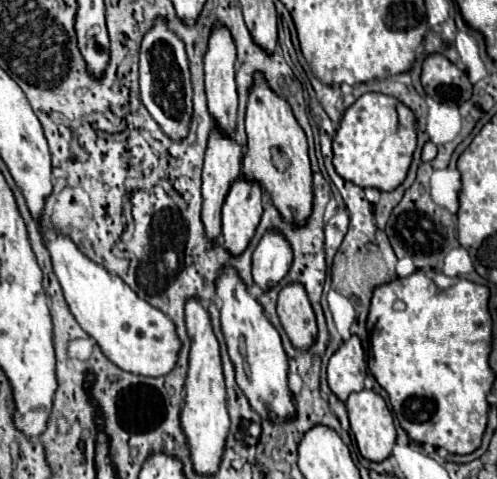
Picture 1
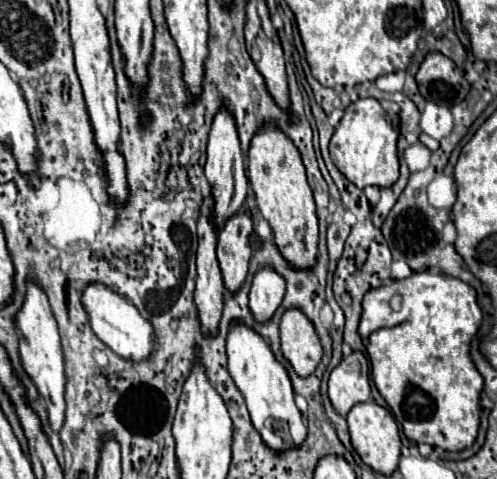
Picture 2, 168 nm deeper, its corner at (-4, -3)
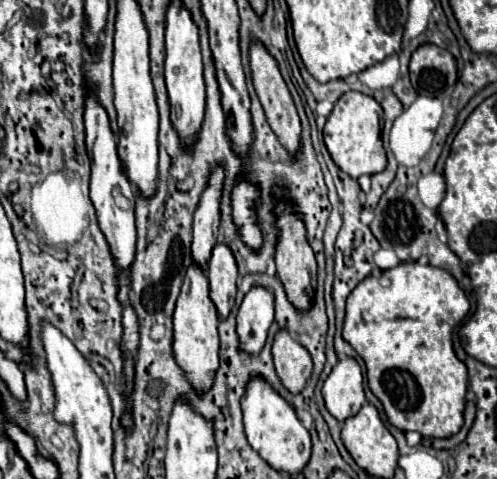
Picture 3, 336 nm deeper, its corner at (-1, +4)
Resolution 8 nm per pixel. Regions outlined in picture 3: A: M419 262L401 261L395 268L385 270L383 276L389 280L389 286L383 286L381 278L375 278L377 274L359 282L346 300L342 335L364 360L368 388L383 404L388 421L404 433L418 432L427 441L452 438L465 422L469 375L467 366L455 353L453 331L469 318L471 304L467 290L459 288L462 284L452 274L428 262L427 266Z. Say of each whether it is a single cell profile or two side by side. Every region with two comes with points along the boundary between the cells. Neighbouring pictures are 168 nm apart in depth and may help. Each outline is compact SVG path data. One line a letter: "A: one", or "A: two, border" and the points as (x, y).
A: one

